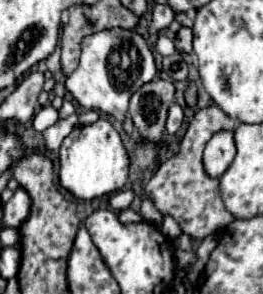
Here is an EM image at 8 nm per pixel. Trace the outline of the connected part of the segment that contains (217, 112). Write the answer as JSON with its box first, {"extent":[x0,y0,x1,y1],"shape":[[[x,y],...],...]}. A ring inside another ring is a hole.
{"extent":[143,105,235,239],"shape":[[[217,105],[205,107],[199,113],[195,113],[183,141],[181,141],[181,151],[177,157],[169,159],[159,167],[159,171],[145,183],[143,187],[143,197],[151,199],[153,205],[163,213],[171,215],[183,233],[191,235],[193,239],[203,239],[207,235],[217,233],[219,229],[227,227],[229,223],[235,221],[235,217],[225,209],[219,193],[217,193],[217,179],[209,177],[203,167],[203,149],[207,141],[221,129],[233,129],[235,121],[225,115]]]}

